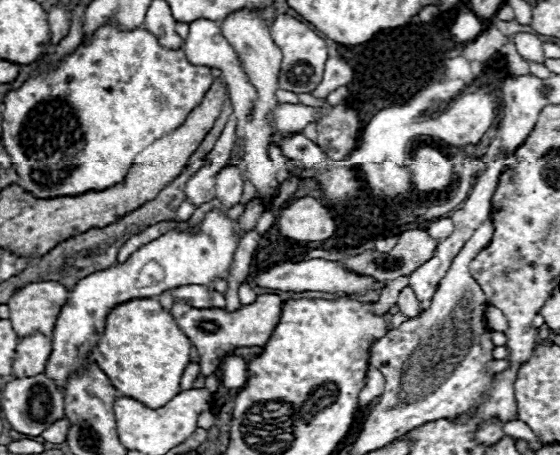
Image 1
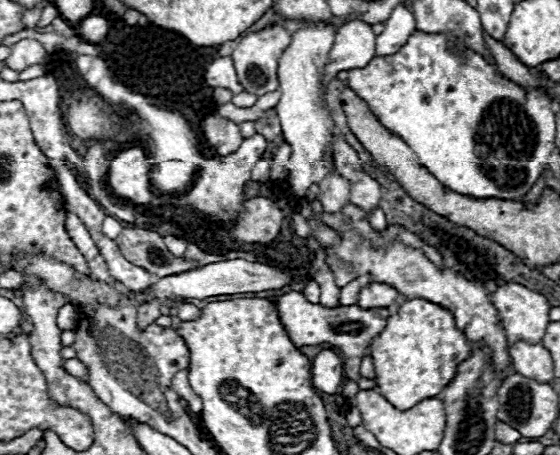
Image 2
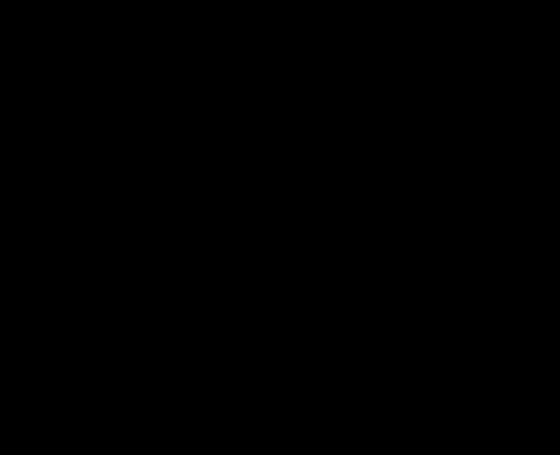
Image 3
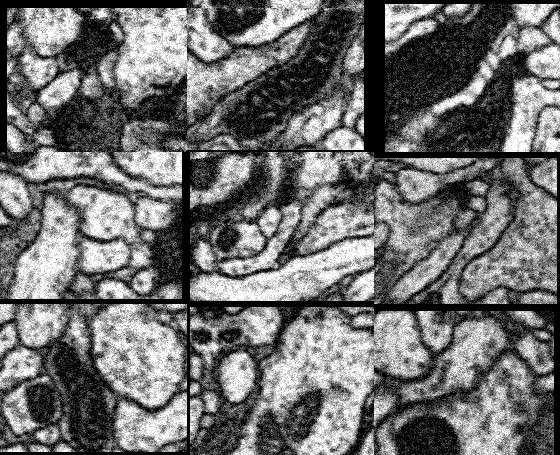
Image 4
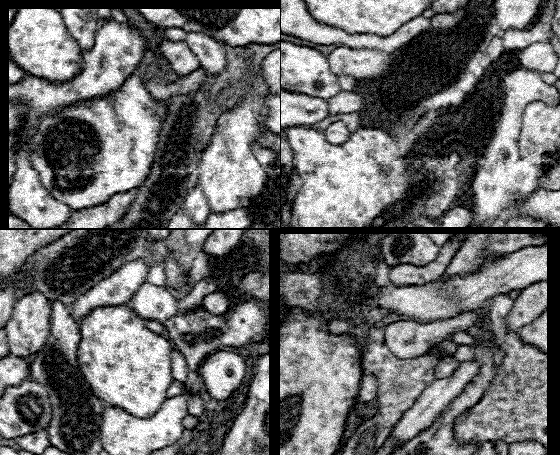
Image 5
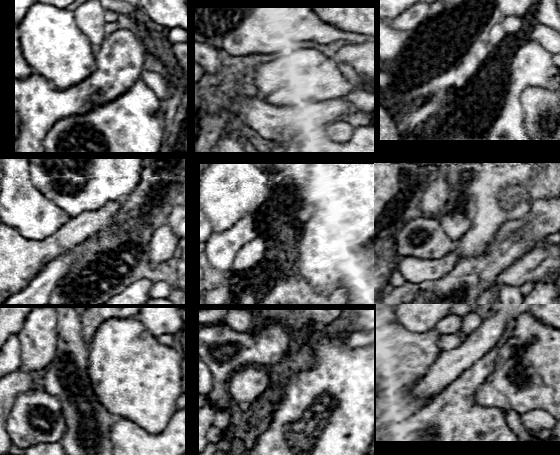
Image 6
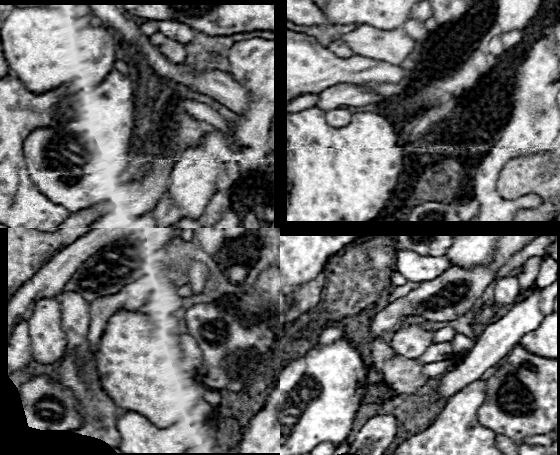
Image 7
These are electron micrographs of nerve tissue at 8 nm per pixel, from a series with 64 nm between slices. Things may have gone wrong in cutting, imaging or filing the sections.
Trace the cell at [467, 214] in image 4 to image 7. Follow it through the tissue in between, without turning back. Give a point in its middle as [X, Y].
[434, 370]

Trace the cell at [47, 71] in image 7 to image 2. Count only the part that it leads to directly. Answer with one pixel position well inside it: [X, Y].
[540, 28]

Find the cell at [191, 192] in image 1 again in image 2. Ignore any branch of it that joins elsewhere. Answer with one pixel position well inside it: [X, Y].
[364, 193]

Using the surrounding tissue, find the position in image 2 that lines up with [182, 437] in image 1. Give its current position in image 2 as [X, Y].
[377, 437]

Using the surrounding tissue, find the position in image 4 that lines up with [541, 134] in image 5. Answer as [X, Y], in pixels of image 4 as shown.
[552, 139]

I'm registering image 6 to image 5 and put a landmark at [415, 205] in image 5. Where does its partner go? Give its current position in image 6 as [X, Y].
[411, 208]

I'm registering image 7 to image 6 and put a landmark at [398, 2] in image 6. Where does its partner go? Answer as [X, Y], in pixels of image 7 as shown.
[398, 9]

